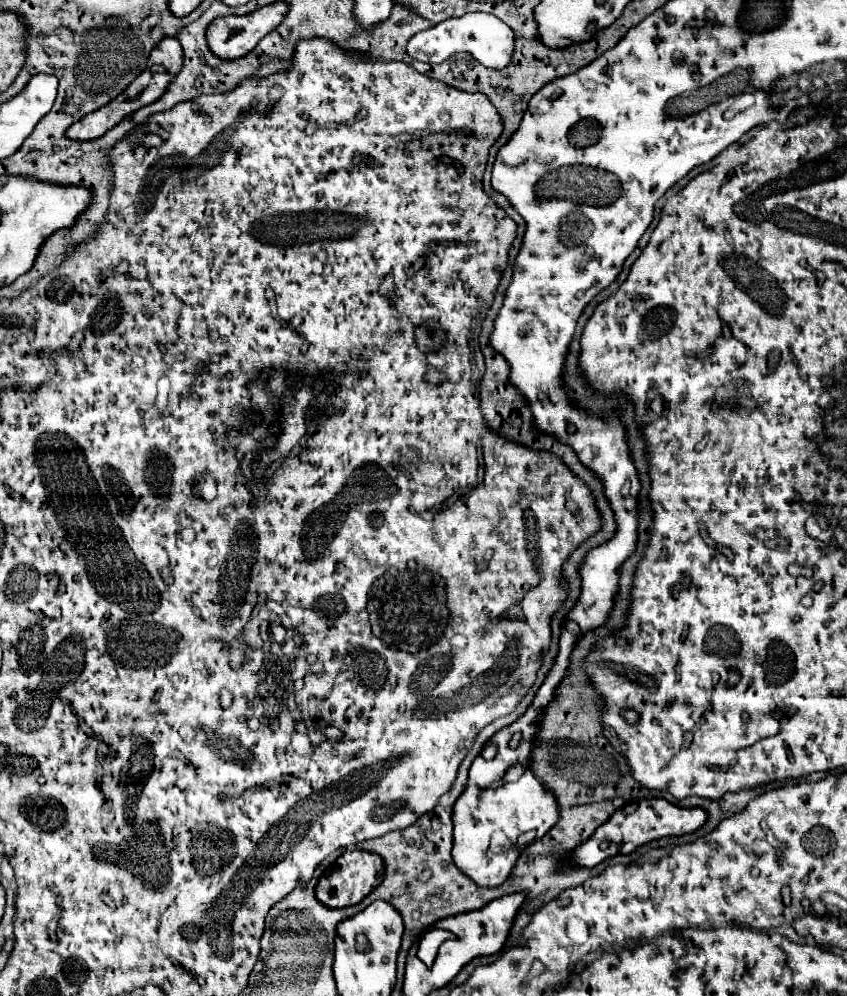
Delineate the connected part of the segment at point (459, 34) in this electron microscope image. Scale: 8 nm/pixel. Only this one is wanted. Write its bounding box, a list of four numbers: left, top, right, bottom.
[407,12,515,70]

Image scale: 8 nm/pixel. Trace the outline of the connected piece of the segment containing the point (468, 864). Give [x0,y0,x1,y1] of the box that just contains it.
[453,720,561,888]

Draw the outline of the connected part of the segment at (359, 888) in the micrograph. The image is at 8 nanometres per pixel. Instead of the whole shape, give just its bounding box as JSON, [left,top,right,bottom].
[317,850,385,908]

